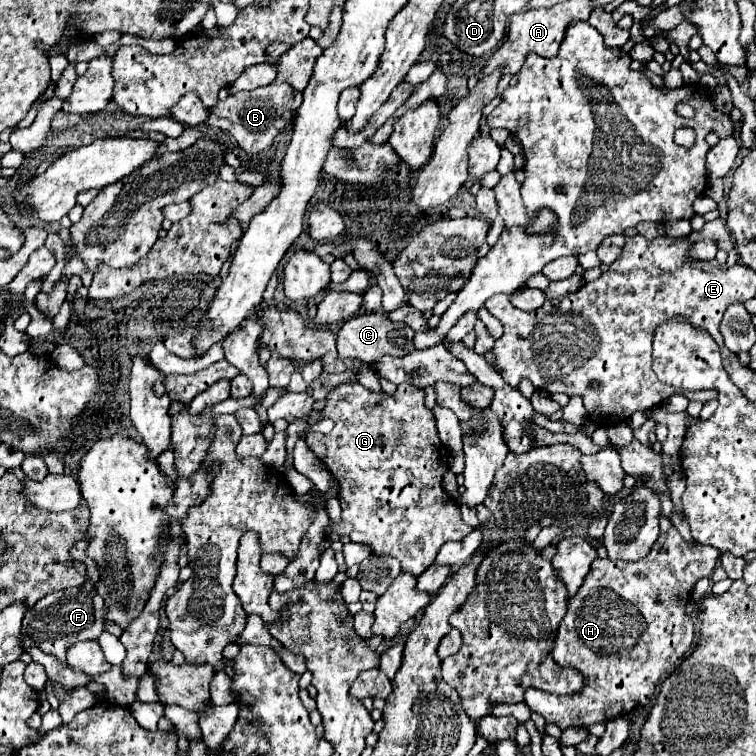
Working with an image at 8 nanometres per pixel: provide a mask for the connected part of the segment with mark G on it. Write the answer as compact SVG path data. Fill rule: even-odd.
M347 383L327 395L327 405L321 413L335 421L333 431L327 435L309 433L305 441L339 483L337 499L341 503L341 517L337 523L325 527L325 535L345 535L353 543L369 545L373 553L395 557L405 573L419 577L435 561L443 543L459 541L471 531L471 527L463 523L455 499L441 487L441 479L447 473L449 451L437 435L433 413L425 407L425 391L401 383L393 395L387 395L369 391L361 383Z

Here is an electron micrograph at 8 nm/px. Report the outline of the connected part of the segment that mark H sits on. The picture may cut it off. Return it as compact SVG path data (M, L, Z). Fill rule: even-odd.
M675 527L661 531L659 539L651 547L649 555L641 561L611 561L595 559L591 573L585 583L569 601L567 615L559 625L559 633L553 647L553 659L561 665L575 667L583 675L583 689L573 695L551 695L539 689L529 689L525 693L525 703L531 711L539 713L547 723L555 723L559 729L567 727L589 727L593 723L607 723L615 717L629 715L641 705L649 705L657 683L673 669L691 649L693 643L693 621L685 613L689 593L695 583L709 577L717 565L719 551L709 545L687 543Z

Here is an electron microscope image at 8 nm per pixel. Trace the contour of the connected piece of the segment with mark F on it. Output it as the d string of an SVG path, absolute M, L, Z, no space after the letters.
M81 585L73 589L63 589L57 593L49 593L41 601L37 601L25 615L21 627L23 647L39 647L41 651L55 655L63 661L65 651L77 641L97 639L105 627L107 607L103 597L91 585Z

